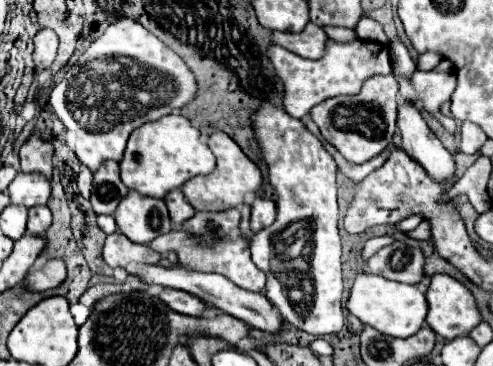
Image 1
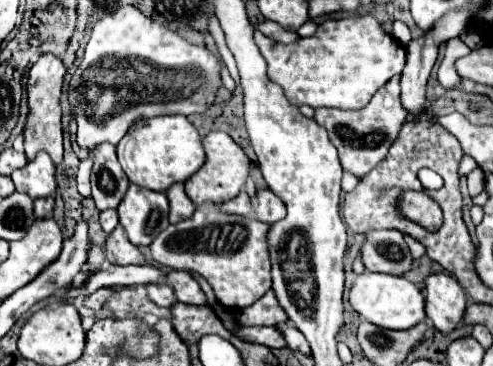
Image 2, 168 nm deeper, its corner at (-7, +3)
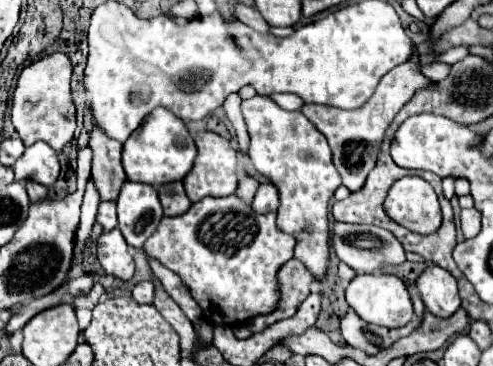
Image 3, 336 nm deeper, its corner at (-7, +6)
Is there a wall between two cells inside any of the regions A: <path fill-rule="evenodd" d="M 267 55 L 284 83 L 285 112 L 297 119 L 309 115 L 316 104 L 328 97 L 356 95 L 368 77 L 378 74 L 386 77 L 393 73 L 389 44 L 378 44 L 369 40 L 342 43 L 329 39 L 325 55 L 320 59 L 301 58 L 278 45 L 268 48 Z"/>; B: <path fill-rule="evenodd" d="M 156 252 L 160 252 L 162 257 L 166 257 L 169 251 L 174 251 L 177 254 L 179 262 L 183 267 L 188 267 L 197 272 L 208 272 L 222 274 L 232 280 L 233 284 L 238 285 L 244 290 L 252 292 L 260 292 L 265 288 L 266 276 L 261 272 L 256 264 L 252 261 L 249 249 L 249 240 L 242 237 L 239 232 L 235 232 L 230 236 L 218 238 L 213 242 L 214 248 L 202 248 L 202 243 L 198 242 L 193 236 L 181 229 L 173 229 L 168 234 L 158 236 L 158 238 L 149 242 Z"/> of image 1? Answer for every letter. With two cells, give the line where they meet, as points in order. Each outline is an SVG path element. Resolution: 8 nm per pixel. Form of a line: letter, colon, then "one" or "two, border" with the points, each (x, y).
A: one
B: one

